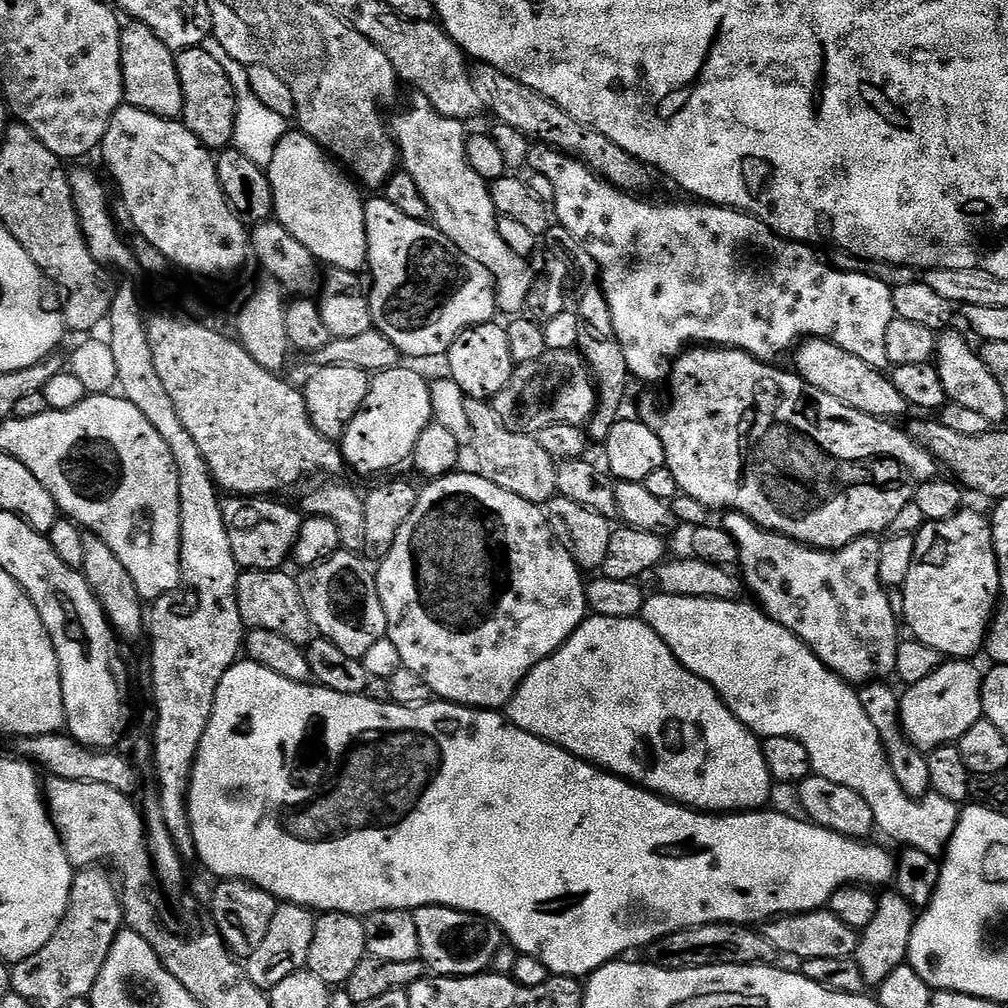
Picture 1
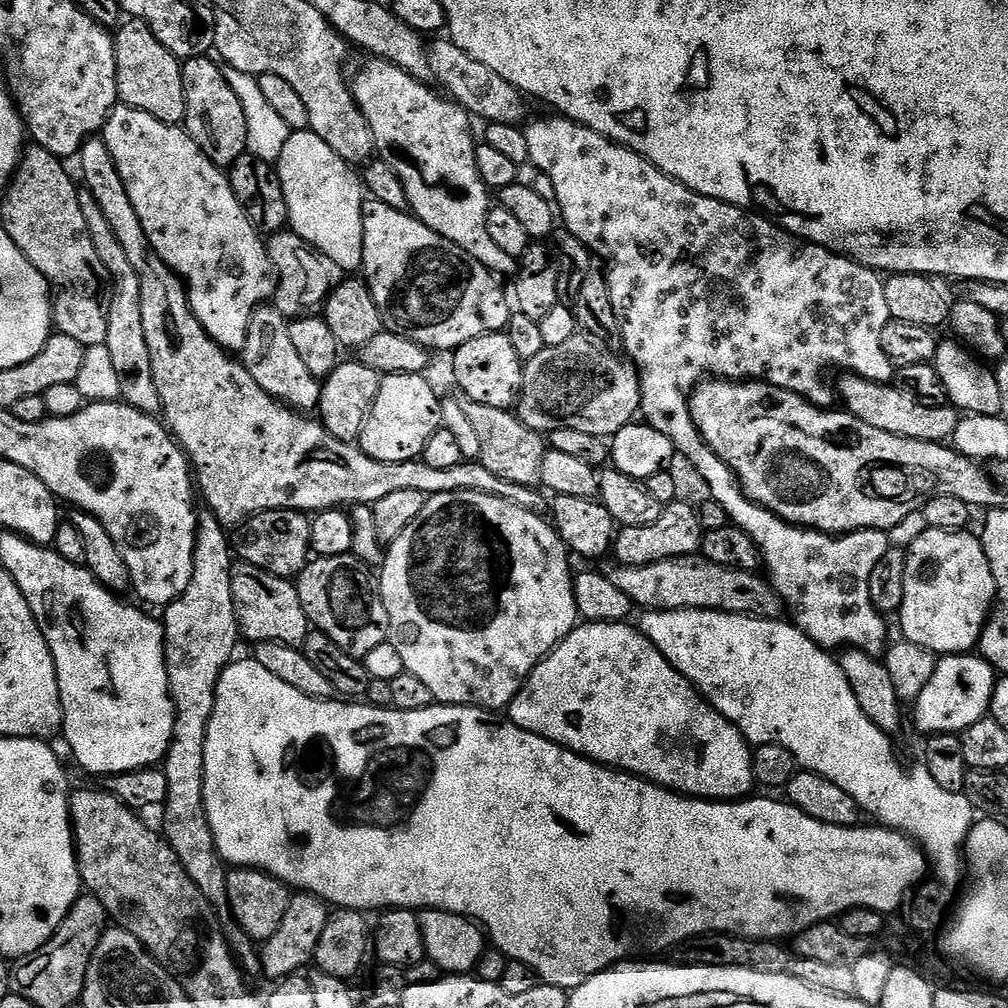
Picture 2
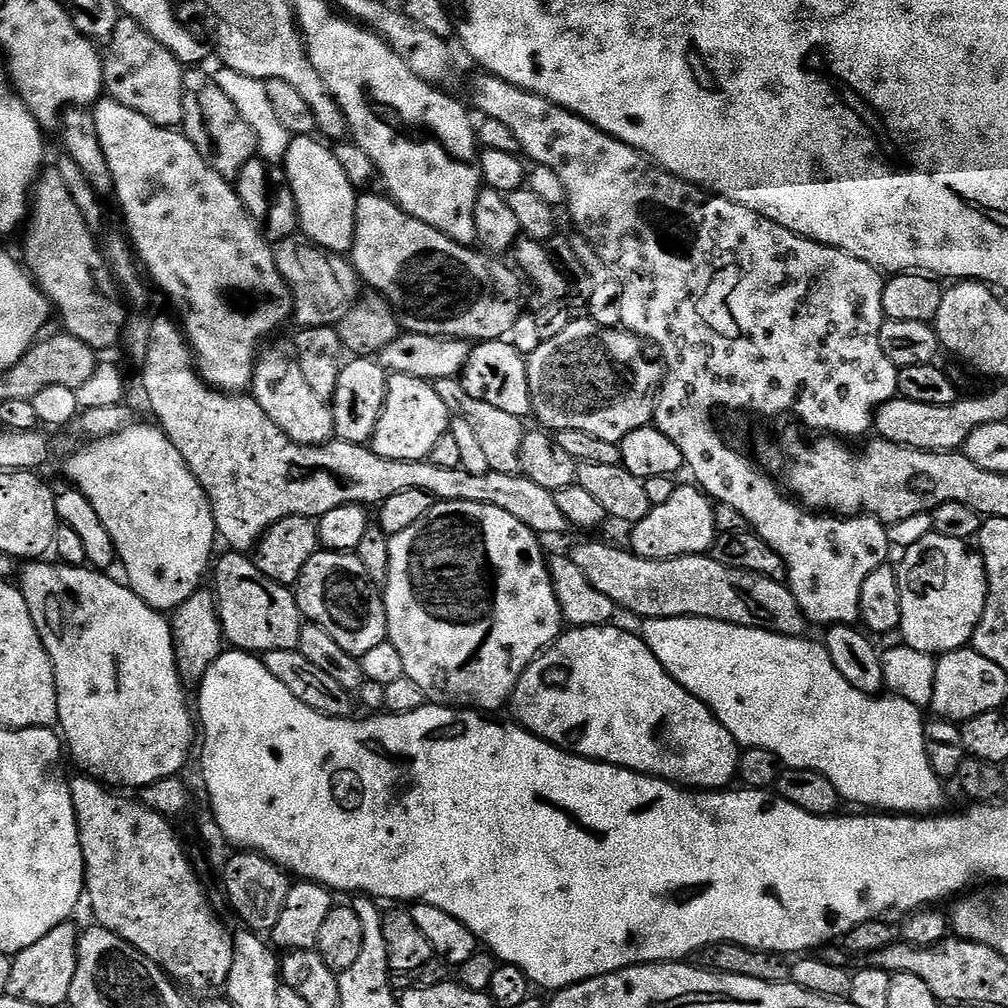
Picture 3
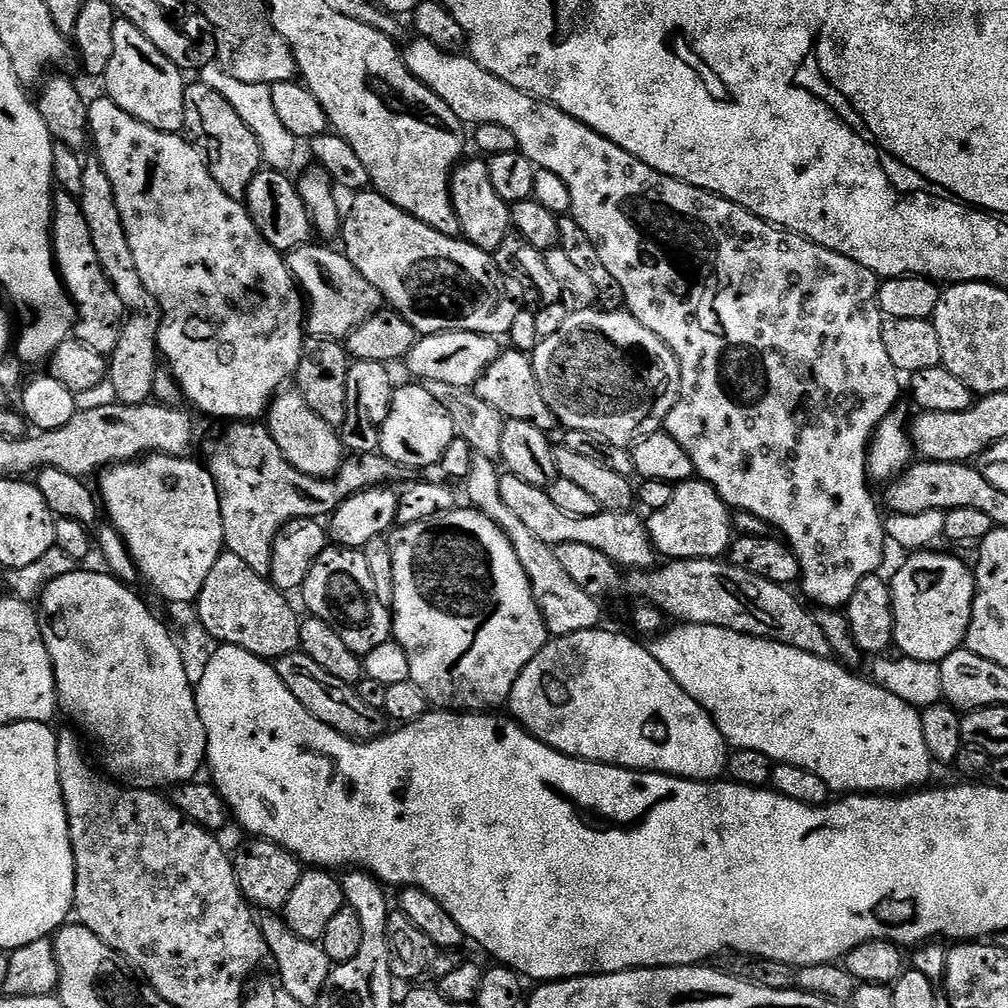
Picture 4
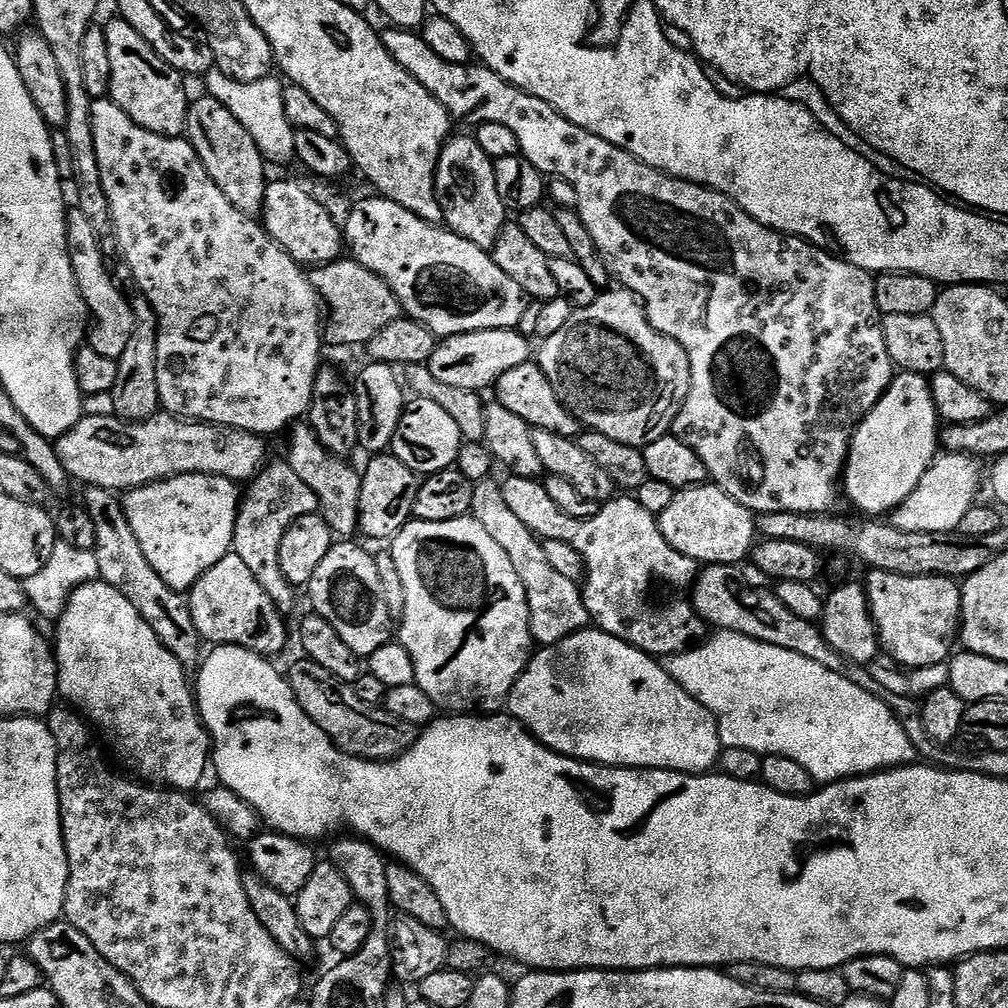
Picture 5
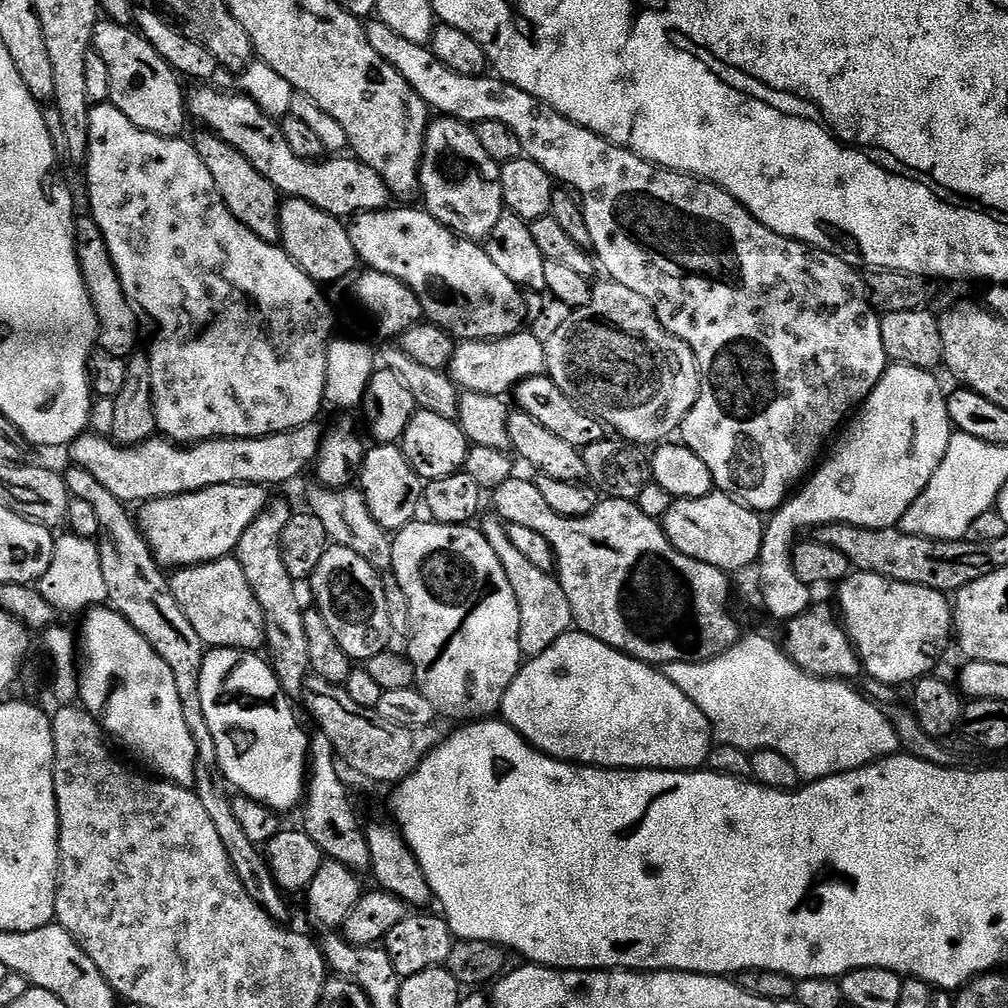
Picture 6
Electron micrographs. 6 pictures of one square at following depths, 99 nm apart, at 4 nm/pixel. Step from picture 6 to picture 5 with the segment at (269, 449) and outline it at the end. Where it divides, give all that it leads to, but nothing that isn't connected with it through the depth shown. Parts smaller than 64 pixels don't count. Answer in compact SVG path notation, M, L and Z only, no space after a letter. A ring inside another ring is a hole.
M157 414L148 420L128 423L116 416L94 418L83 415L67 434L55 441L58 458L73 481L81 480L81 485L108 488L117 494L127 493L133 488L145 488L147 484L157 484L160 480L169 480L186 474L221 476L233 482L251 482L265 471L269 463L268 444L269 441L265 437L255 436L253 432L189 422L180 419L179 416L167 414Z

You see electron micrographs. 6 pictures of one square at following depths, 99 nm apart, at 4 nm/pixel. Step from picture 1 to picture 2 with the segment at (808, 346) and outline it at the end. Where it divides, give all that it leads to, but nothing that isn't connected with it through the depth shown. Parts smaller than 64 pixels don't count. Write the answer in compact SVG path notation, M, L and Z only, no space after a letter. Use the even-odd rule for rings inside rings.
M851 374L841 377L838 396L842 404L844 400L843 407L850 414L854 414L854 418L866 422L866 426L874 426L874 430L886 430L886 434L898 434L898 438L914 438L935 444L951 441L961 417L961 413L951 404L926 406L923 402L918 402L918 398L906 394L906 390L892 384L879 384Z

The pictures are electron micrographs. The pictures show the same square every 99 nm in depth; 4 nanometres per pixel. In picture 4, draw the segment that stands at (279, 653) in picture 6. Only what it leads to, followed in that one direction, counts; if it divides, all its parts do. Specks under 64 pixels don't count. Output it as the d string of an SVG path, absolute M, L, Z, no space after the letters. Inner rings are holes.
M232 422L225 428L228 429L224 437L217 442L212 457L206 460L207 470L220 492L224 546L262 577L271 573L274 542L290 521L303 516L327 517L356 492L391 485L391 480L400 480L406 475L405 469L393 460L368 454L360 459L349 459L335 478L307 476L284 457L278 442L263 423Z

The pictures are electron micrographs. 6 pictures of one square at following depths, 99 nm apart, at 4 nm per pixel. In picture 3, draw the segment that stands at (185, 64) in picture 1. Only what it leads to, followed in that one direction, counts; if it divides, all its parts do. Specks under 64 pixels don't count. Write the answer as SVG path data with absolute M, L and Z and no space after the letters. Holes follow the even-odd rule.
M192 66L184 74L184 122L182 131L196 147L198 154L214 171L229 182L235 181L246 162L257 159L254 130L238 114L238 106L226 98L222 86L204 72L203 67Z

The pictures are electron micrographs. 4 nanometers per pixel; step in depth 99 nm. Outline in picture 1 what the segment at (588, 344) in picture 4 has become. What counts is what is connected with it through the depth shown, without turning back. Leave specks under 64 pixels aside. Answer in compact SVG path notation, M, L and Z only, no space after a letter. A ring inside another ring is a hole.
M547 350L536 361L513 367L510 382L490 403L506 430L527 436L546 426L584 426L596 413L598 393L592 369L576 350Z

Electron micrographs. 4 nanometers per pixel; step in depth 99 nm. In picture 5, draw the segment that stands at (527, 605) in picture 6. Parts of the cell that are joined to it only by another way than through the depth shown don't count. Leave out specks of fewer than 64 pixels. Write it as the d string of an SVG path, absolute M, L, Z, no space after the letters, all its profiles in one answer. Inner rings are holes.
M489 478L475 485L470 515L486 529L486 534L490 534L494 542L498 542L498 546L502 546L502 550L506 550L526 592L533 641L540 646L557 644L559 640L565 640L575 632L587 629L590 624L588 611L577 581L562 578L562 574L558 574L558 570L554 570L554 566L546 562L541 541L532 535L525 524L518 522L515 507L510 503L509 497L508 500L504 497L503 490L494 481L495 479Z

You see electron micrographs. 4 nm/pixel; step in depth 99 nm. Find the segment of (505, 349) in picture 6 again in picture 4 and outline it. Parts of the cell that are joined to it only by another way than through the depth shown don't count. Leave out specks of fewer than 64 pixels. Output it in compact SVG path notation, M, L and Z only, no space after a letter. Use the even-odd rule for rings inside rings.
M439 332L433 336L421 335L414 350L406 357L406 365L417 381L433 380L450 386L475 389L478 378L501 356L501 341L495 336L483 336L473 332Z

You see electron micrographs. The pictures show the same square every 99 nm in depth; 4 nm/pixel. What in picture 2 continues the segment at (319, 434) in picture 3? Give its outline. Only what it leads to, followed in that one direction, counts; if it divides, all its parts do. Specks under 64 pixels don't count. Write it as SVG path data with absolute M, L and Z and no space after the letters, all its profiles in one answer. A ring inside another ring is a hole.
M261 306L250 320L250 330L246 334L242 363L244 368L270 394L282 404L295 408L301 414L312 414L320 407L321 381L302 362L294 342L290 338L289 317L283 316L275 306Z

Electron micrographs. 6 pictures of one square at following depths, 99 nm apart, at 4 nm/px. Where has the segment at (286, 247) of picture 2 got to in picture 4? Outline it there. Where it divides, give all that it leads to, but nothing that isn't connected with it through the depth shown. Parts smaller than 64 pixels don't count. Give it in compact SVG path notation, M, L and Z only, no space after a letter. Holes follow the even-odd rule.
M309 242L302 248L287 253L288 269L310 309L306 328L316 338L346 338L350 333L374 318L382 310L380 292L354 267L343 251L319 248L316 242Z

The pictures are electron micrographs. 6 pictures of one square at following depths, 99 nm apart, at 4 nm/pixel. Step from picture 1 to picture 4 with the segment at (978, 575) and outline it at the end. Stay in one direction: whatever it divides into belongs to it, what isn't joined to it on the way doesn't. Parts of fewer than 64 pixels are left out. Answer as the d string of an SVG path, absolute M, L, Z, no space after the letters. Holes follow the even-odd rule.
M916 550L912 556L893 576L892 614L894 616L894 644L905 657L917 659L918 662L939 664L952 652L957 652L967 641L968 627L972 617L972 603L976 597L976 577L973 569L968 568L956 556L948 552L932 552L936 550Z

